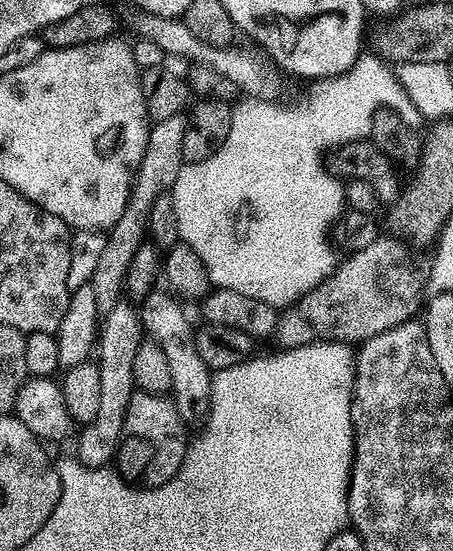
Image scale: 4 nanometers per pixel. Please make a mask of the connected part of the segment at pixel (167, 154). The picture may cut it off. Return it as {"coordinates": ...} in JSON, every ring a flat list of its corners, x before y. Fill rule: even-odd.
{"coordinates":[[181,114,174,118,157,120,149,127,146,154,142,154,142,162,136,169,128,193,128,205,122,218,118,218,118,222,107,233,106,250,102,250,102,258,90,281,94,298,98,298,98,310,102,314,114,310,117,301,122,298,124,279,130,262,148,236,148,211,150,206,154,206,154,198,165,195,171,189,174,178,178,178,178,170,185,164,182,158,182,138,186,138,187,125,187,115]]}

